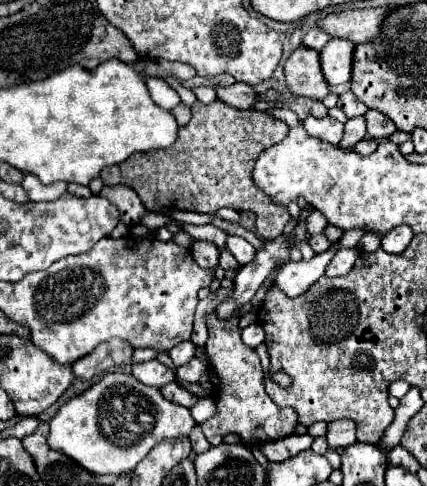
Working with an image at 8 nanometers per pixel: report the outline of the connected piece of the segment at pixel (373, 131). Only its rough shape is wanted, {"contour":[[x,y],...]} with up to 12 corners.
{"contour":[[380,111],[364,117],[372,139],[388,139],[396,125]]}

